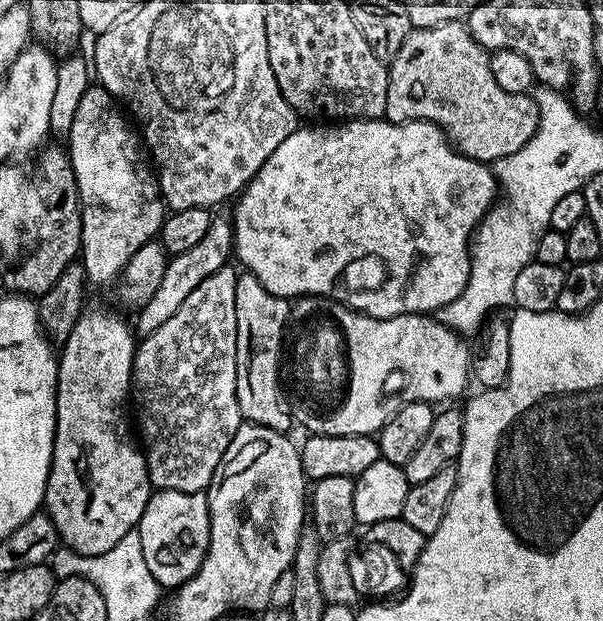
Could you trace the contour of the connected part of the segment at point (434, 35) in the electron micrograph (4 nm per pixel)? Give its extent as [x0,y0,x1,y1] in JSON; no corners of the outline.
[385,22,540,165]

